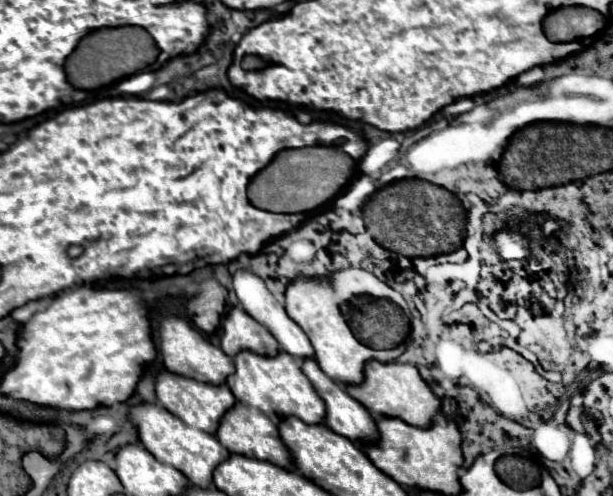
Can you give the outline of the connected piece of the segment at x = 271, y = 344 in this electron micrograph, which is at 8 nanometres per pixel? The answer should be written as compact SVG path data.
M232 307L228 315L222 319L222 351L234 357L238 351L252 351L260 355L276 355L278 341L272 333L252 319L242 307Z

